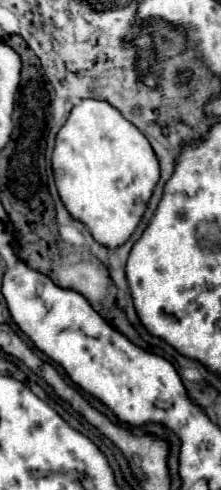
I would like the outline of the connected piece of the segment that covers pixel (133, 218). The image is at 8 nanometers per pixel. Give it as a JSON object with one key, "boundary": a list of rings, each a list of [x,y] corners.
{"boundary":[[[82,100],[72,108],[56,136],[52,170],[58,194],[72,218],[86,224],[94,240],[106,248],[120,248],[140,224],[154,186],[160,180],[160,164],[146,136],[116,108],[102,100]]]}

